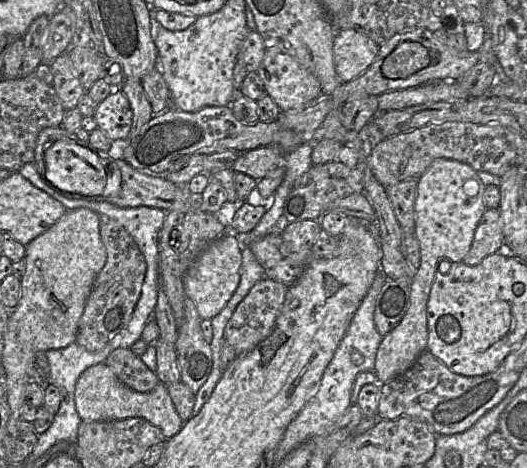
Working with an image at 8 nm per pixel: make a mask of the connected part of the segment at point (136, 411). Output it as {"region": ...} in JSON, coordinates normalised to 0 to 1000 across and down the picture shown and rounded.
{"region":[[[195,774],[163,788],[150,806],[142,829],[142,863],[156,900],[218,900],[250,891],[273,893],[300,912],[319,940],[347,912],[315,821],[302,821],[283,838],[268,840],[237,825]]]}

